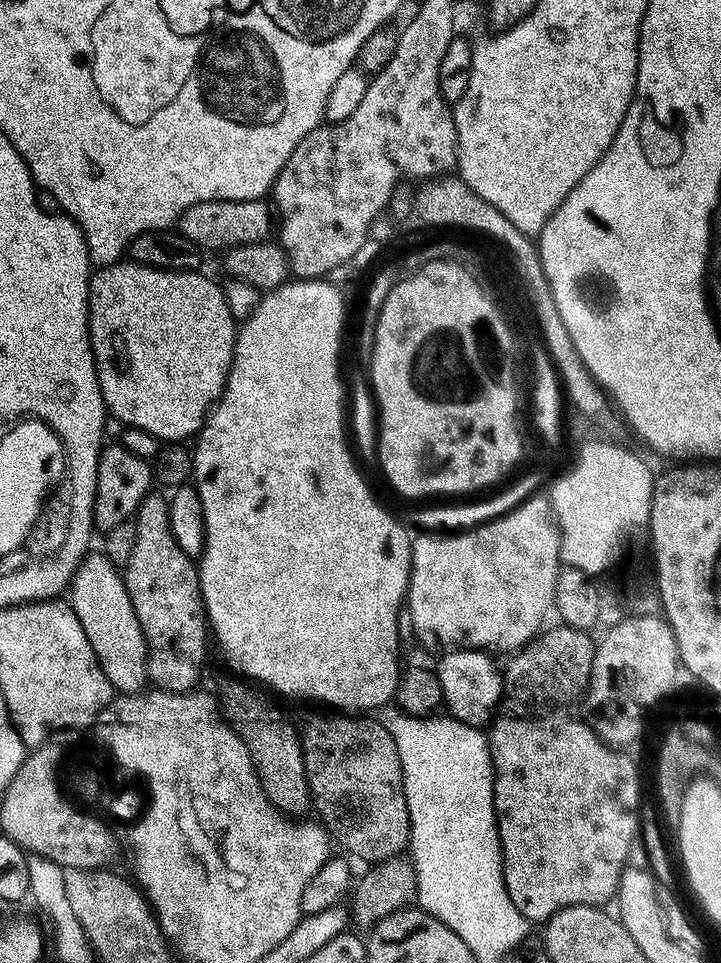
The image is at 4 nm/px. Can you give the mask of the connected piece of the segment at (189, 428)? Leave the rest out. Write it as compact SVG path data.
M117 262L97 267L92 279L88 281L88 337L92 343L92 353L98 374L98 386L102 390L104 407L113 416L117 416L127 427L141 428L157 436L161 442L184 442L186 438L195 437L203 428L209 412L212 411L220 395L224 392L224 383L232 368L232 351L236 345L238 321L232 316L227 305L225 289L214 281L195 272L173 272L167 268L153 268L151 264L135 262Z

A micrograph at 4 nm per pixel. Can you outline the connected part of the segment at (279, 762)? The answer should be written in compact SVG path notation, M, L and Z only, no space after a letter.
M240 682L244 684L228 684L224 688L224 700L222 696L222 716L227 723L232 725L234 734L238 734L238 738L242 742L242 746L246 746L246 750L252 759L252 765L256 771L263 792L267 796L267 800L271 802L275 808L279 809L284 815L291 817L302 816L307 809L312 806L310 788L307 782L306 766L303 762L303 746L301 744L301 733L298 728L288 721L288 716L275 704L275 699L267 700L263 696L265 693L259 687L253 686L248 682Z

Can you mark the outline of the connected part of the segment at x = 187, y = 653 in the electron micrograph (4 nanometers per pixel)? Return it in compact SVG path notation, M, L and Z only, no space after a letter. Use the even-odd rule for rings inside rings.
M148 493L140 503L134 523L136 525L134 551L127 566L122 570L122 575L130 602L134 605L136 617L146 638L148 679L161 692L191 692L199 685L197 683L204 672L204 655L208 652L208 644L210 648L210 632L204 615L204 602L200 599L199 569L195 561L185 555L174 541L167 497L164 494ZM155 566L166 568L165 573L158 573L158 570L154 570Z

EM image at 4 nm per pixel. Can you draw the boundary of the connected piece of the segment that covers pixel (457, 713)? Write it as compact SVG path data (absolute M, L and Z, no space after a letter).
M453 649L442 655L436 671L449 715L472 727L487 725L493 719L503 697L503 675L499 665L496 666L493 662L495 659L481 649Z

